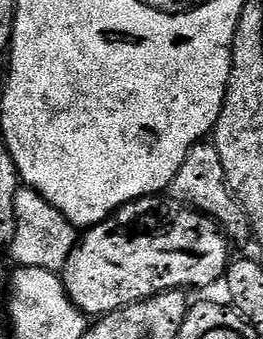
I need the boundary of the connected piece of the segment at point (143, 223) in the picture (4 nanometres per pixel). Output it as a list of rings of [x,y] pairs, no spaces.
[[[169,196],[140,198],[128,202],[106,222],[100,222],[84,231],[63,271],[65,290],[82,314],[100,316],[122,310],[124,306],[168,290],[180,290],[190,288],[189,286],[213,286],[220,278],[222,281],[226,277],[231,265],[228,241],[230,242],[230,239],[223,233],[222,227],[200,210],[194,210],[193,207]]]

